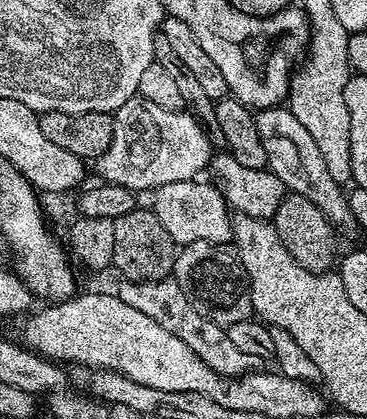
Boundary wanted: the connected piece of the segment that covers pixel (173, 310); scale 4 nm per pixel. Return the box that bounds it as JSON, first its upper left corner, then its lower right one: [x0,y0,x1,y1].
[118,277,262,377]

